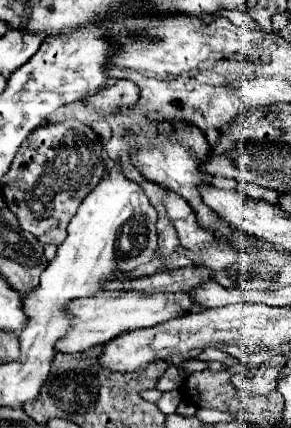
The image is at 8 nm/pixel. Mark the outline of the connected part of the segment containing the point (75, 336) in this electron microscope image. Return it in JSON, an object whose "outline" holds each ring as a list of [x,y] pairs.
{"outline":[[[100,292],[96,296],[72,300],[72,304],[68,304],[68,312],[72,316],[72,328],[68,330],[66,336],[62,336],[56,342],[56,352],[78,354],[96,344],[106,344],[108,340],[120,334],[126,334],[138,328],[150,328],[164,320],[172,320],[188,312],[200,312],[200,308],[192,302],[190,294],[186,292],[176,292],[176,294],[172,292],[156,292],[156,294]]]}

